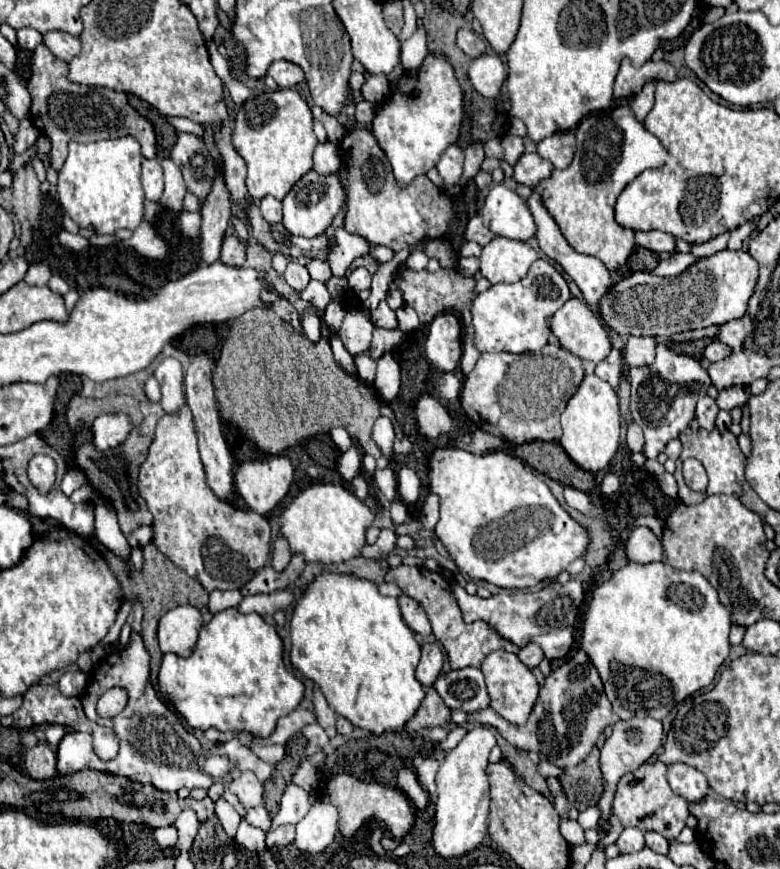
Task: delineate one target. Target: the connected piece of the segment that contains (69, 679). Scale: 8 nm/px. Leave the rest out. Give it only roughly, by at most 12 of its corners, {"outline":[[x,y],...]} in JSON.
{"outline":[[65,672],[57,682],[63,696],[81,696],[87,674]]}

